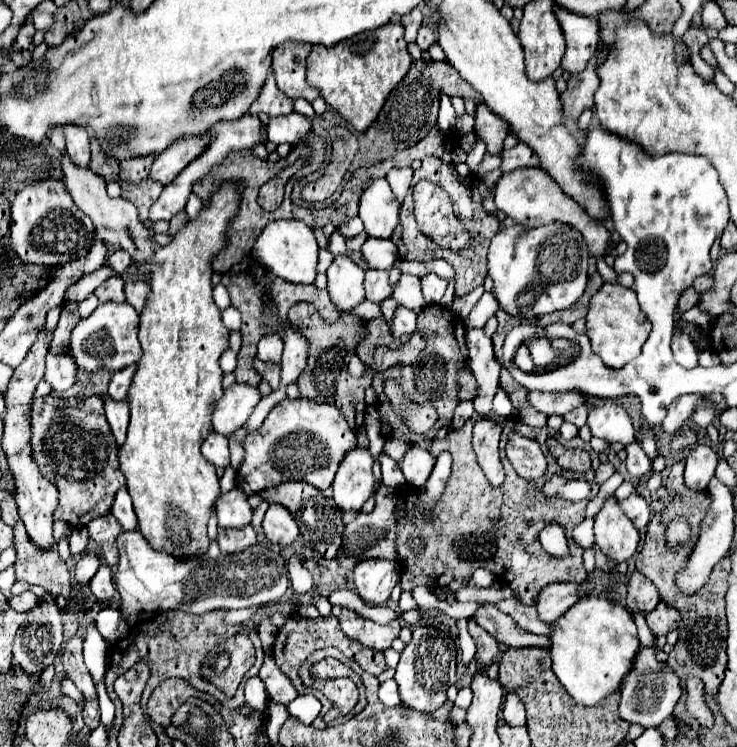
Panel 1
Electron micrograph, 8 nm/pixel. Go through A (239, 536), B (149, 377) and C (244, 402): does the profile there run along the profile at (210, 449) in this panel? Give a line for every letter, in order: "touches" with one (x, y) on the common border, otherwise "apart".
A: apart
B: touches (202, 453)
C: touches (219, 433)

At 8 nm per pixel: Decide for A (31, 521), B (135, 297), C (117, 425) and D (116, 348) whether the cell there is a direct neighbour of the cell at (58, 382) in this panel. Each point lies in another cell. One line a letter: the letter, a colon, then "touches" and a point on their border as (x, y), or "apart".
A: touches (45, 365)
B: apart
C: apart
D: touches (72, 359)

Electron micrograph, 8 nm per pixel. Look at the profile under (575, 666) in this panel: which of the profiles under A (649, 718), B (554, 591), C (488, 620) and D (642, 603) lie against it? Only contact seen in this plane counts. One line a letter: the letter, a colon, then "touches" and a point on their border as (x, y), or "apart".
A: touches (631, 671)
B: touches (569, 609)
C: touches (550, 640)
D: touches (628, 608)

